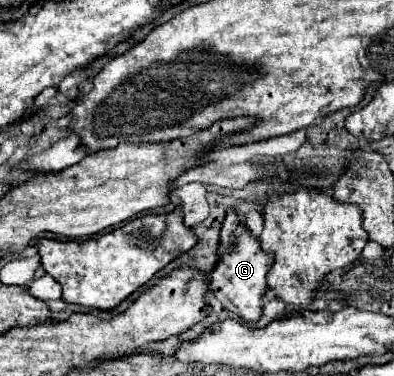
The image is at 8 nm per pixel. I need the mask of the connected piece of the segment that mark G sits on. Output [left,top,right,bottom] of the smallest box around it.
[209,211,271,323]

